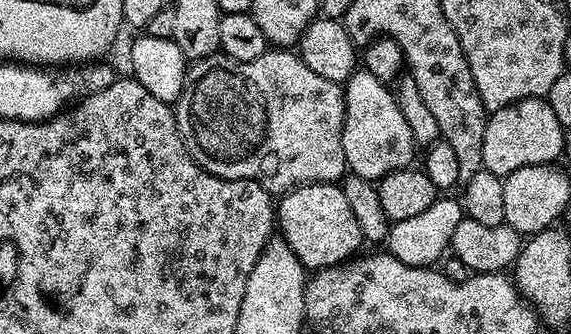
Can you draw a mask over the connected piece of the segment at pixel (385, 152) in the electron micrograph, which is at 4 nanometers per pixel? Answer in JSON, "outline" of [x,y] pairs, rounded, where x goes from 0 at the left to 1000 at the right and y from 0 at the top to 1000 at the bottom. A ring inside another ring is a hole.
{"outline":[[[629,204],[604,249],[604,290],[608,332],[601,362],[601,440],[609,512],[644,539],[662,539],[678,521],[715,506],[725,488],[720,482],[727,473],[730,428],[723,395],[716,395],[716,368],[711,365],[709,347],[702,347],[702,323],[687,260],[676,246],[660,240],[653,216]]]}

